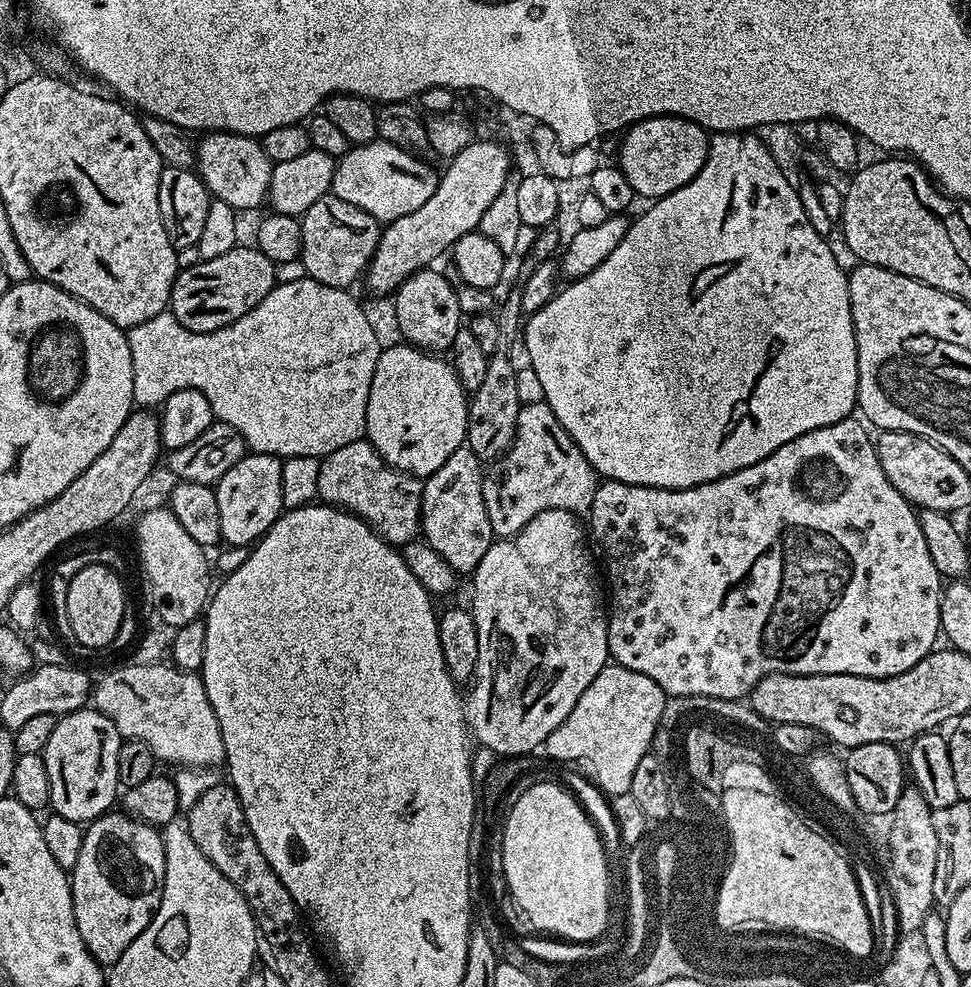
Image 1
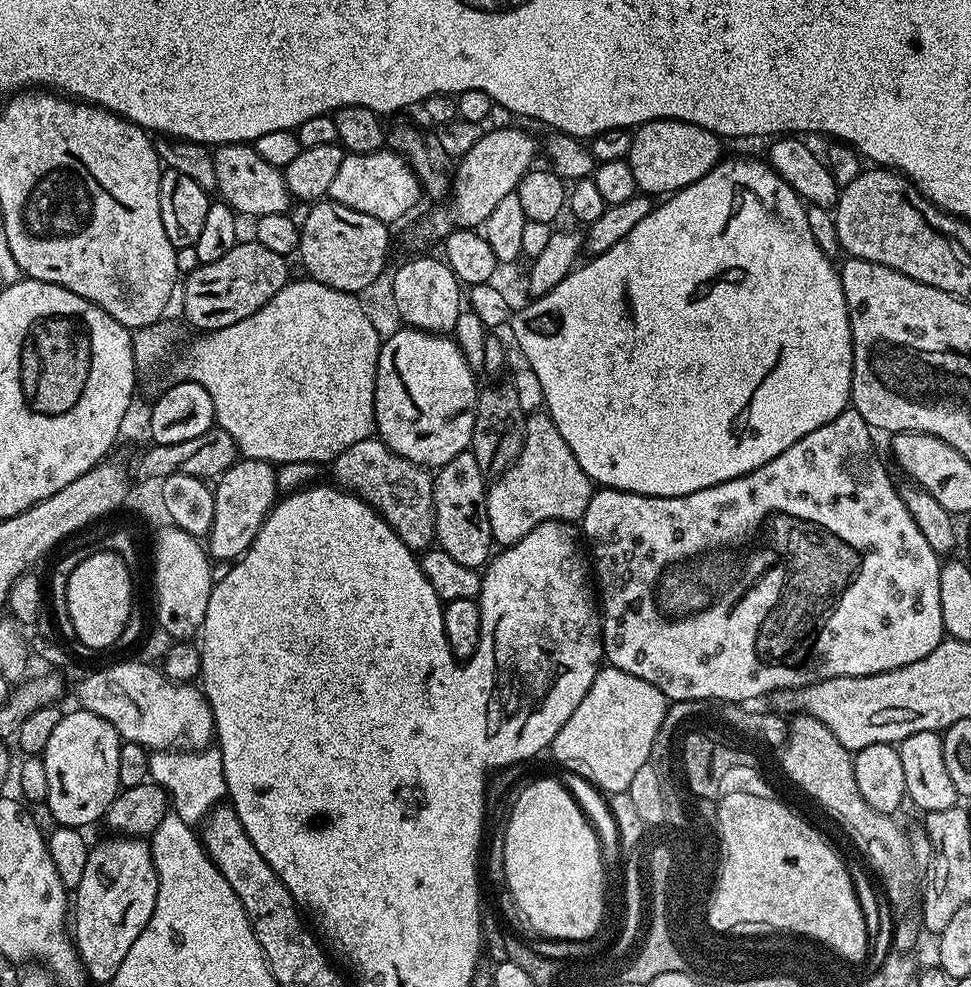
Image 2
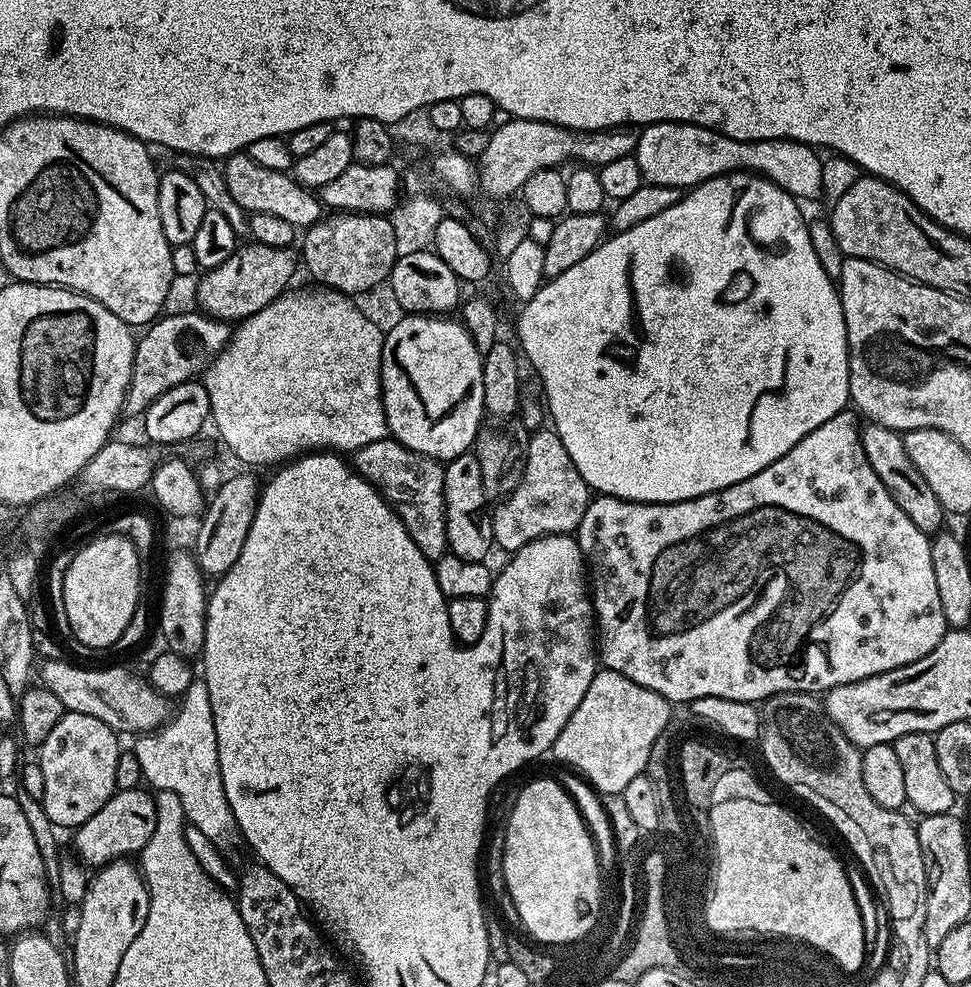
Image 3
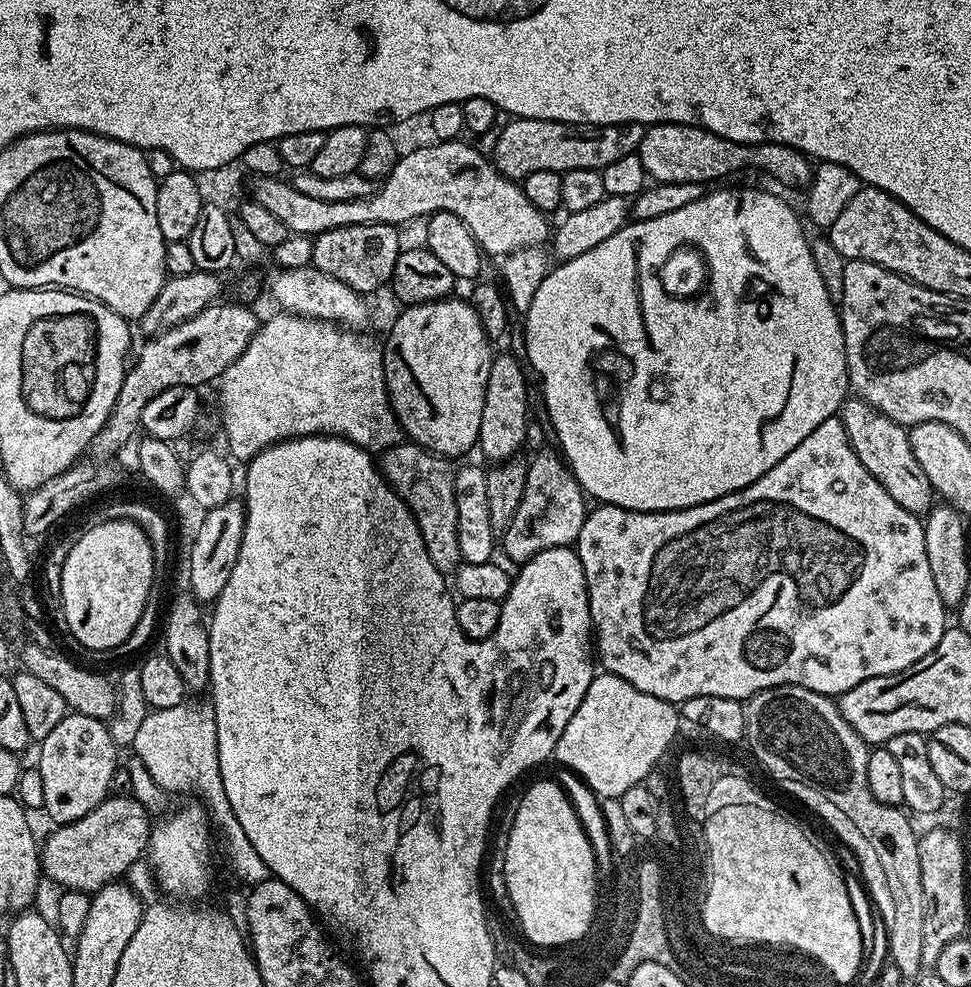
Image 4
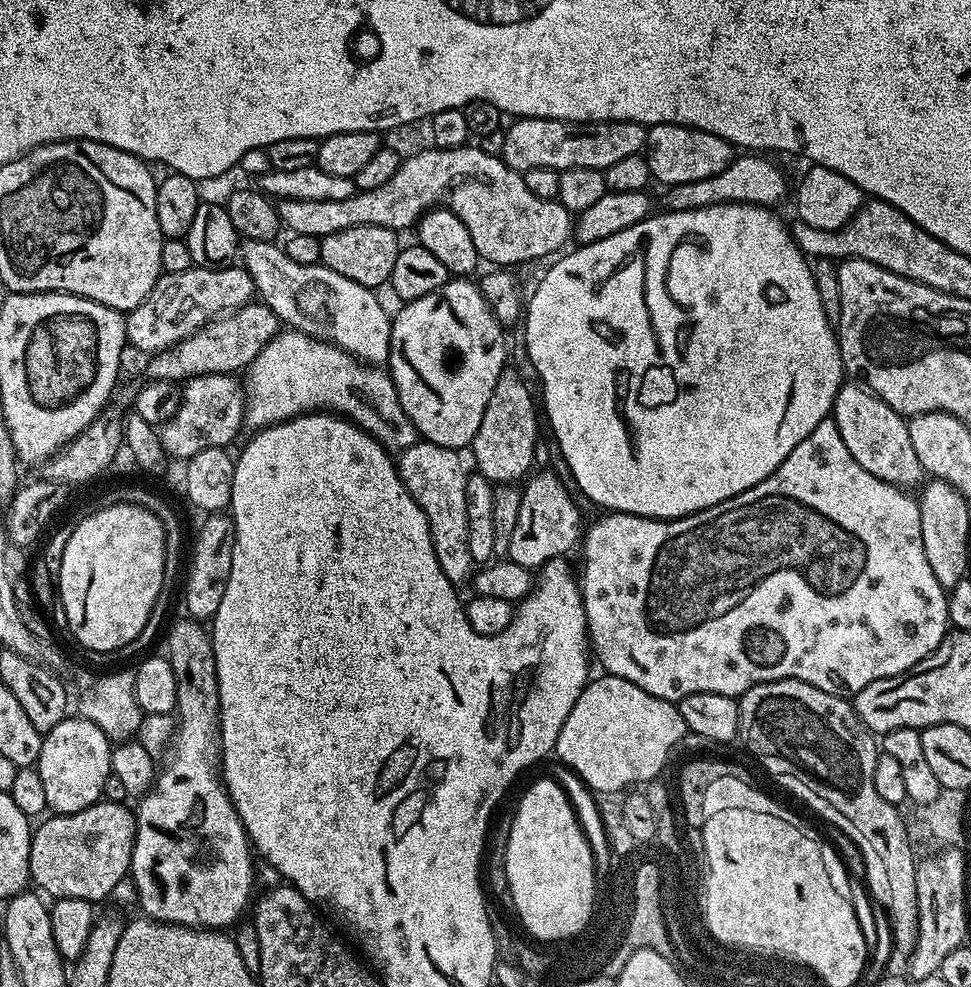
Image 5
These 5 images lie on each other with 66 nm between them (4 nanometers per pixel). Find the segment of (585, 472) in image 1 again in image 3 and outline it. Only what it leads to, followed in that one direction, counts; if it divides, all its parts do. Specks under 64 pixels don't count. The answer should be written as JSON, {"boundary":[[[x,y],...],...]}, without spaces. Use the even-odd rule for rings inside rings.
{"boundary":[[[539,430],[527,439],[528,457],[522,460],[524,473],[521,480],[517,488],[499,501],[491,513],[495,547],[501,548],[505,554],[514,553],[543,536],[575,533],[590,499],[587,482],[582,474],[578,474],[578,466],[574,466],[570,454],[566,454],[566,446],[562,446],[562,438],[558,438],[555,430]]]}

